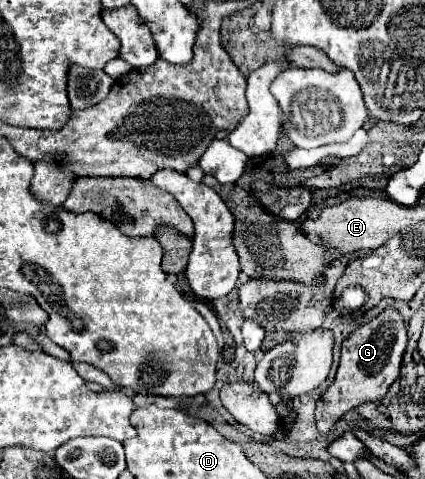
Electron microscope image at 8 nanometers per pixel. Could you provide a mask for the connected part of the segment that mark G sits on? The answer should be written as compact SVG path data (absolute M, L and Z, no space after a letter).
M385 309L379 317L369 321L367 325L359 327L343 341L341 361L335 375L335 381L325 391L325 395L317 401L315 419L317 429L325 435L333 429L333 425L351 409L367 403L367 401L381 401L393 381L399 377L401 359L407 347L407 333L405 321L397 309Z

